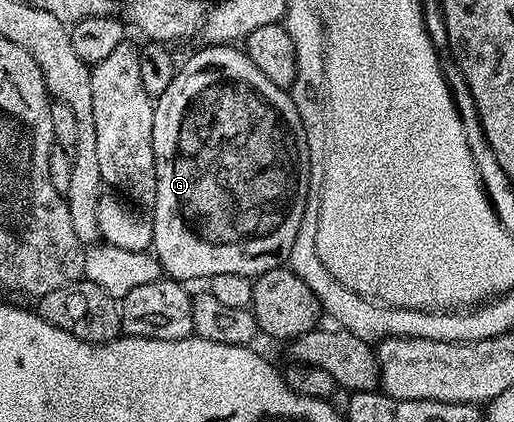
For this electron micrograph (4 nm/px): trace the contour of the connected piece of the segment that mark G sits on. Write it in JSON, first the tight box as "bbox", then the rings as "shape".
{"bbox":[153,44,313,280],"shape":[[[207,44],[202,47],[187,63],[180,65],[175,72],[175,79],[169,84],[169,88],[165,88],[165,92],[158,95],[157,101],[154,103],[155,115],[153,116],[153,156],[155,157],[155,167],[157,168],[157,200],[153,207],[153,253],[159,260],[162,273],[166,277],[176,280],[188,280],[187,278],[203,278],[210,280],[213,276],[217,276],[221,272],[237,272],[248,276],[258,276],[269,272],[270,270],[280,269],[290,259],[293,252],[293,240],[297,240],[297,228],[301,228],[301,216],[305,216],[305,204],[309,197],[307,191],[307,169],[313,162],[312,155],[307,152],[307,141],[303,135],[303,125],[301,124],[301,116],[297,116],[297,108],[293,104],[290,93],[284,87],[273,84],[273,80],[269,80],[262,74],[253,64],[253,60],[247,58],[246,53],[242,49],[236,48],[231,44]]]}

